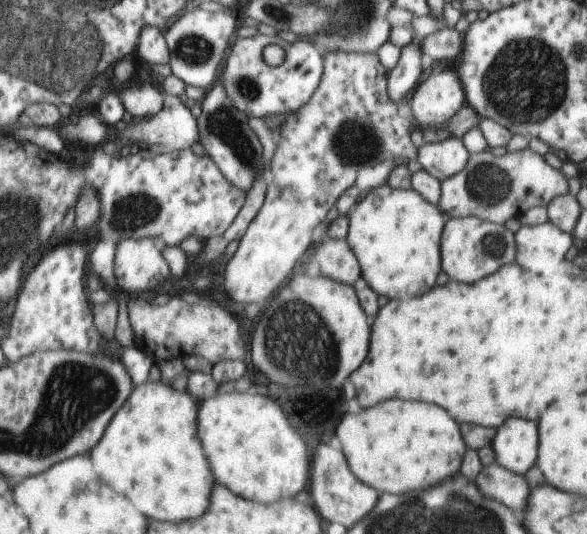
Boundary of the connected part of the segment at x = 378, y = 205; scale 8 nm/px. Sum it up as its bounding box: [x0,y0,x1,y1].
[346,183,446,300]

